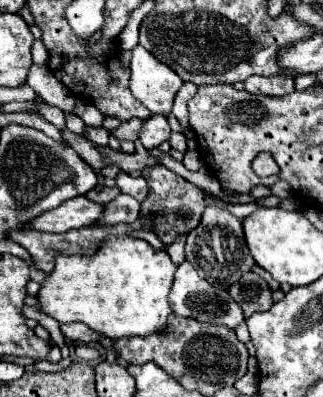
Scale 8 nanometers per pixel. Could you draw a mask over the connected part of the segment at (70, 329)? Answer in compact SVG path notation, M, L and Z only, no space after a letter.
M65 324L65 326L61 326L61 332L69 340L73 340L73 342L85 342L85 344L97 342L101 338L101 334L95 334L93 330L85 328L85 324Z

